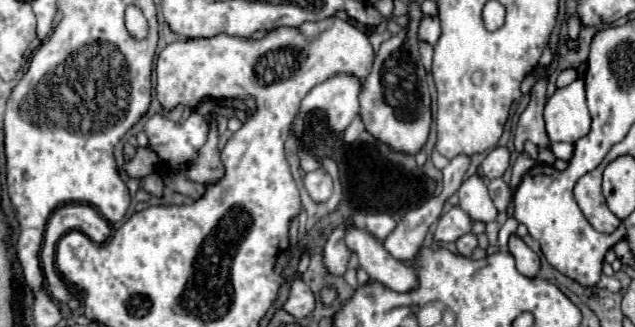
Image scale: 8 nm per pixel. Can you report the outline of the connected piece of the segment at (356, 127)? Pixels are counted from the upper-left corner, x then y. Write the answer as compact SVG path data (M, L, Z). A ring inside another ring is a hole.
M355 117L353 123L347 127L347 131L343 133L343 141L345 141L345 143L353 143L353 141L359 137L359 133L361 133L363 129L365 129L365 127L363 127L361 117Z

